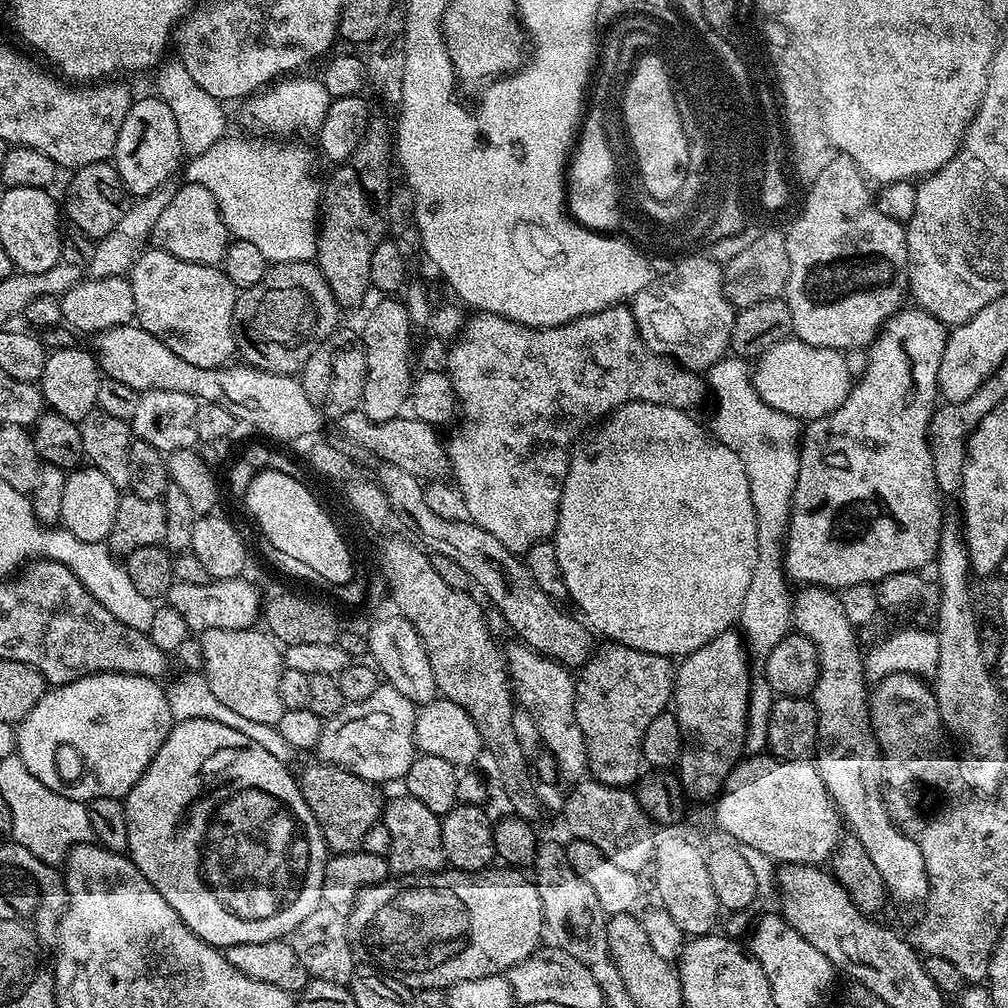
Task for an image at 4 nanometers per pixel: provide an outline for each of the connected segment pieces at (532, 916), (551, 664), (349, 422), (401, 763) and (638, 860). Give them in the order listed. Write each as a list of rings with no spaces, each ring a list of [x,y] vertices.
[[[489,867],[487,870],[476,872],[476,878],[466,880],[466,902],[472,914],[472,944],[466,948],[466,956],[460,956],[438,970],[434,974],[414,976],[410,980],[410,990],[437,989],[446,990],[452,984],[466,982],[470,978],[486,978],[487,976],[498,976],[507,973],[509,968],[518,962],[525,960],[527,956],[541,947],[544,934],[544,912],[542,898],[539,897],[533,881],[526,875],[516,870],[509,870],[507,867]]]
[[[512,642],[506,648],[506,663],[515,703],[533,716],[541,745],[556,759],[559,779],[583,781],[589,775],[588,751],[574,710],[576,682],[573,673],[557,660],[551,660],[549,656],[519,642]]]
[[[357,410],[341,416],[338,427],[352,440],[361,440],[368,452],[377,456],[379,463],[390,463],[406,470],[421,482],[440,482],[449,475],[446,446],[435,427],[416,419],[411,414],[401,414],[392,420],[373,424],[363,411]]]
[[[387,682],[381,683],[380,687],[374,690],[374,694],[370,694],[370,698],[362,698],[362,702],[353,704],[345,703],[344,708],[338,710],[338,714],[324,720],[320,741],[316,743],[314,749],[315,755],[320,755],[317,757],[325,764],[344,768],[347,772],[358,774],[358,778],[368,780],[377,786],[383,786],[387,780],[399,781],[406,774],[406,770],[410,770],[418,755],[414,738],[417,711],[417,705],[413,704],[410,698],[400,694]]]
[[[591,778],[573,788],[576,789],[564,800],[564,820],[573,832],[571,835],[577,840],[590,842],[590,846],[598,846],[598,850],[602,850],[602,854],[606,854],[606,858],[610,858],[610,862],[616,863],[619,868],[643,873],[643,868],[652,864],[657,833],[652,832],[653,821],[631,796],[631,791],[600,784]]]

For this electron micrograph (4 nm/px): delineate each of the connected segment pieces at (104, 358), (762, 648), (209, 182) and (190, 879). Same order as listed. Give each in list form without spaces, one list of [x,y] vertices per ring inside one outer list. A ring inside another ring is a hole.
[[[123,324],[95,333],[94,355],[100,371],[107,379],[123,382],[135,392],[150,390],[179,390],[205,404],[217,404],[230,410],[241,425],[249,424],[276,440],[300,442],[308,434],[323,433],[326,417],[306,398],[306,390],[295,375],[283,376],[277,372],[263,372],[243,362],[232,362],[222,368],[203,368],[178,358],[166,342],[150,334],[139,324]]]
[[[729,354],[706,369],[706,388],[710,400],[716,403],[711,431],[742,462],[750,484],[750,498],[754,502],[754,518],[758,524],[758,560],[754,562],[754,572],[750,574],[750,586],[746,588],[738,624],[749,653],[763,658],[789,635],[793,627],[792,600],[785,593],[790,586],[786,581],[783,562],[792,495],[800,465],[802,424],[790,414],[782,414],[782,410],[766,406],[749,379],[749,372],[747,359]]]
[[[225,135],[205,153],[191,157],[186,164],[187,179],[193,184],[206,186],[206,190],[214,194],[214,202],[218,202],[218,210],[229,233],[235,239],[251,242],[255,248],[262,250],[269,262],[285,264],[295,260],[312,260],[316,254],[322,184],[319,179],[316,181],[316,176],[312,173],[311,150],[304,144],[286,144],[290,142],[248,136]]]
[[[190,718],[173,723],[170,734],[166,738],[166,742],[162,742],[158,754],[154,754],[154,758],[146,766],[146,770],[138,780],[134,782],[128,795],[123,797],[124,825],[128,831],[127,855],[138,866],[141,874],[152,883],[154,890],[158,890],[158,894],[162,894],[162,898],[166,898],[166,902],[170,902],[170,906],[176,911],[178,918],[182,918],[182,922],[186,922],[189,930],[198,938],[205,940],[207,944],[211,944],[213,948],[223,950],[238,942],[270,942],[291,937],[298,922],[302,922],[309,914],[314,914],[314,910],[320,907],[324,899],[324,868],[328,864],[330,855],[328,845],[324,843],[322,832],[310,806],[306,806],[306,802],[302,798],[297,777],[291,776],[288,771],[290,771],[289,765],[278,762],[278,758],[274,758],[274,754],[270,754],[270,750],[258,746],[258,742],[246,738],[246,734],[238,734],[238,730],[230,730],[230,726],[222,726],[222,722]],[[266,834],[290,834],[292,836],[292,838],[288,838],[288,844],[284,848],[274,852],[274,856],[278,860],[278,862],[274,862],[276,872],[280,874],[280,878],[284,878],[284,872],[288,872],[292,884],[288,886],[288,890],[284,890],[284,894],[276,894],[274,890],[268,892],[266,914],[260,918],[260,872],[256,870],[256,856],[266,854]],[[242,846],[254,848],[250,852],[250,856],[248,856],[248,852],[240,850]],[[234,884],[236,884],[236,900],[234,900],[234,896],[224,896],[224,890],[232,888]]]

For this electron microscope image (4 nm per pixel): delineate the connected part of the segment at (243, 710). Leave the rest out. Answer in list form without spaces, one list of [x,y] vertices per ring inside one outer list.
[[[256,626],[242,630],[208,628],[199,633],[198,639],[204,663],[202,675],[214,693],[214,698],[218,698],[218,702],[224,703],[229,710],[253,722],[276,724],[285,710],[282,697],[278,694],[282,652],[277,641],[267,631]]]

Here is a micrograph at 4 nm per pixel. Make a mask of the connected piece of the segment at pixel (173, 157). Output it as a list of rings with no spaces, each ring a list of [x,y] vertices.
[[[156,94],[133,99],[130,110],[126,114],[126,122],[122,122],[122,130],[118,130],[118,142],[116,143],[116,154],[114,163],[118,174],[122,178],[125,188],[133,197],[142,197],[150,194],[158,188],[166,179],[177,175],[182,168],[180,158],[185,155],[182,139],[179,138],[178,127],[173,111],[167,106],[166,102]]]

